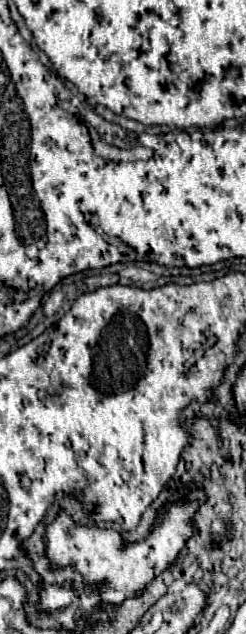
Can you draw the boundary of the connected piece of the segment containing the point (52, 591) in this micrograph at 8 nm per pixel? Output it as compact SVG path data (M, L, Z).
M44 585L42 591L44 593L40 595L38 607L44 609L44 611L58 611L58 609L70 605L76 599L72 589L64 589L64 587L58 587L58 585Z

